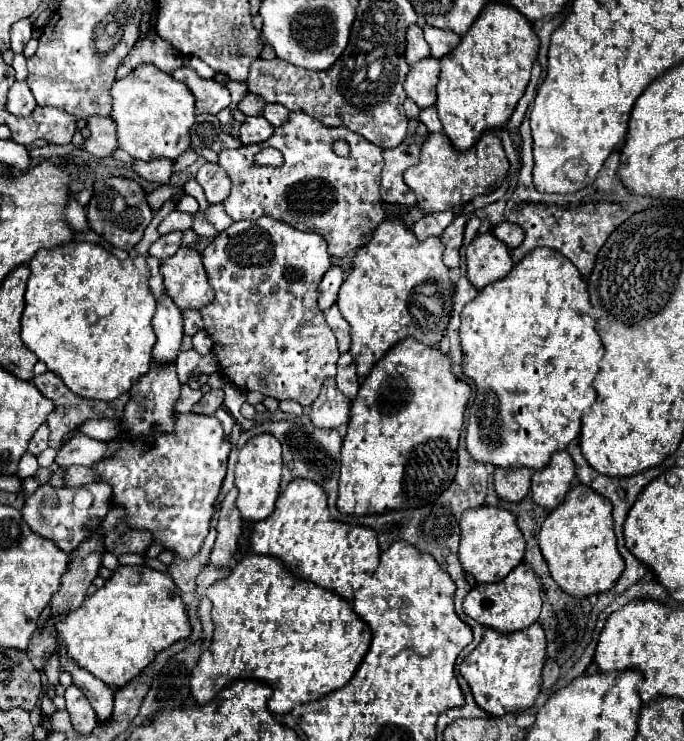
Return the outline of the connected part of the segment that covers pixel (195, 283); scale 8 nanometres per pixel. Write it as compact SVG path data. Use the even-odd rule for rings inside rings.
M180 248L174 256L162 260L160 272L164 276L164 290L166 294L172 298L172 302L182 310L200 310L206 304L210 304L214 300L214 292L208 284L206 278L206 270L202 266L202 256L198 254L196 248Z

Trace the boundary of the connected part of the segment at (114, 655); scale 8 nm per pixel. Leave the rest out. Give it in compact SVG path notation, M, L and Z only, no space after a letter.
M120 566L100 590L56 624L56 632L66 654L80 668L94 674L106 686L122 688L140 676L158 652L178 640L186 640L192 628L170 574L148 566Z

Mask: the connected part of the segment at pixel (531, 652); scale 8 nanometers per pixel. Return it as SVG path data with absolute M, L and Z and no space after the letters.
M532 624L526 630L512 634L502 634L498 630L486 628L482 642L468 654L460 664L460 674L470 684L476 704L492 714L516 714L536 704L540 694L540 672L546 662L546 638L540 624Z

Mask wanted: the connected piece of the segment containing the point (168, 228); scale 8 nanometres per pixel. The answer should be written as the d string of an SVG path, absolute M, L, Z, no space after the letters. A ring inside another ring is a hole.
M172 210L172 212L168 214L168 218L162 220L162 224L158 226L158 230L160 230L160 234L170 234L170 232L174 232L174 230L184 232L184 230L188 230L188 228L192 226L192 220L194 220L192 214Z

